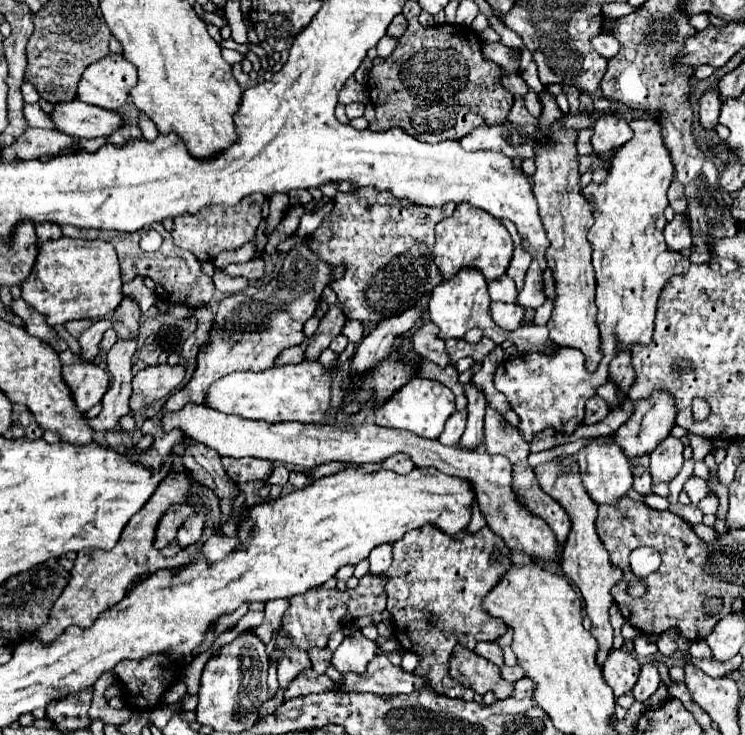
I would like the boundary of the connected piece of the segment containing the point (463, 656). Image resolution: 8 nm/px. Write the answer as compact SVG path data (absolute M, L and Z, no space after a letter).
M462 645L456 647L456 653L450 661L450 675L464 687L474 689L478 695L486 695L488 691L492 691L496 699L508 699L514 691L514 685L500 677L500 669L496 665L464 649Z

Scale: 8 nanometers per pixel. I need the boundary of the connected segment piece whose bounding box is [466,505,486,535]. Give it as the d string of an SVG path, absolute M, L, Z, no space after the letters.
M474 505L474 509L472 509L472 521L470 521L470 525L466 527L466 531L474 535L474 533L478 533L478 531L480 531L484 525L486 525L486 519L482 517L480 509Z

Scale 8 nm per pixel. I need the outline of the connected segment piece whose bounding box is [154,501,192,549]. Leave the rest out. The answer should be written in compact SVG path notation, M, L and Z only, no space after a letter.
M184 501L170 505L170 509L168 509L168 511L162 515L162 519L158 521L156 537L154 537L154 547L156 547L156 549L162 549L162 547L166 547L168 543L172 543L172 539L176 537L180 525L184 523L184 519L186 519L188 515L192 515L192 509L190 509L190 505L186 505Z

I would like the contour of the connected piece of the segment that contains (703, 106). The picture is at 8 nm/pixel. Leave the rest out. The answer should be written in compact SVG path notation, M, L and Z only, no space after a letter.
M708 89L702 97L700 97L700 125L710 131L716 127L718 123L718 115L720 115L720 91L716 89Z

